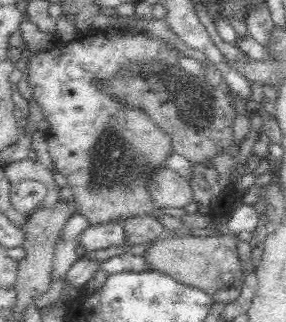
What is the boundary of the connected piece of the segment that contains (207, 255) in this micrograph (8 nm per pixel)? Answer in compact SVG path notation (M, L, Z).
M213 234L207 237L183 235L180 237L163 237L152 242L143 257L152 270L170 275L182 285L204 291L214 302L236 300L241 294L244 280L249 271L242 271L238 257L238 234Z

